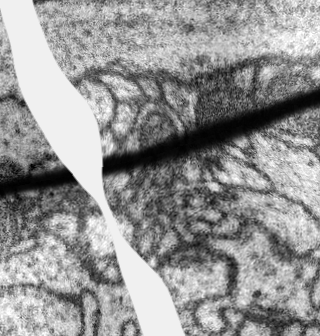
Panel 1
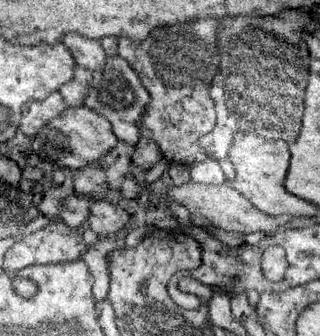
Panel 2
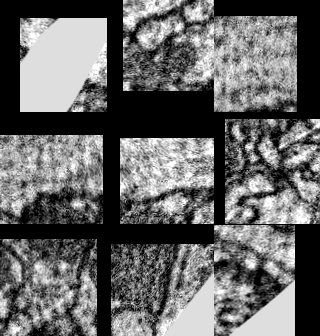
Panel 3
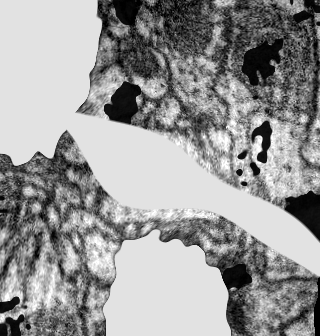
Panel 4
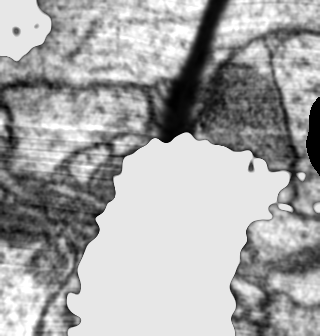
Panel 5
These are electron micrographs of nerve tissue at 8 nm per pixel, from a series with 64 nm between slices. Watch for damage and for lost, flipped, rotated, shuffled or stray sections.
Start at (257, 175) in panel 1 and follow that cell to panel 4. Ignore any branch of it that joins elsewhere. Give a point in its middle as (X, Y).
(221, 140)

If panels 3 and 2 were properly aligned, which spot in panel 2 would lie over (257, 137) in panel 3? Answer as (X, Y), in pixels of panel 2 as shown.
(45, 193)

